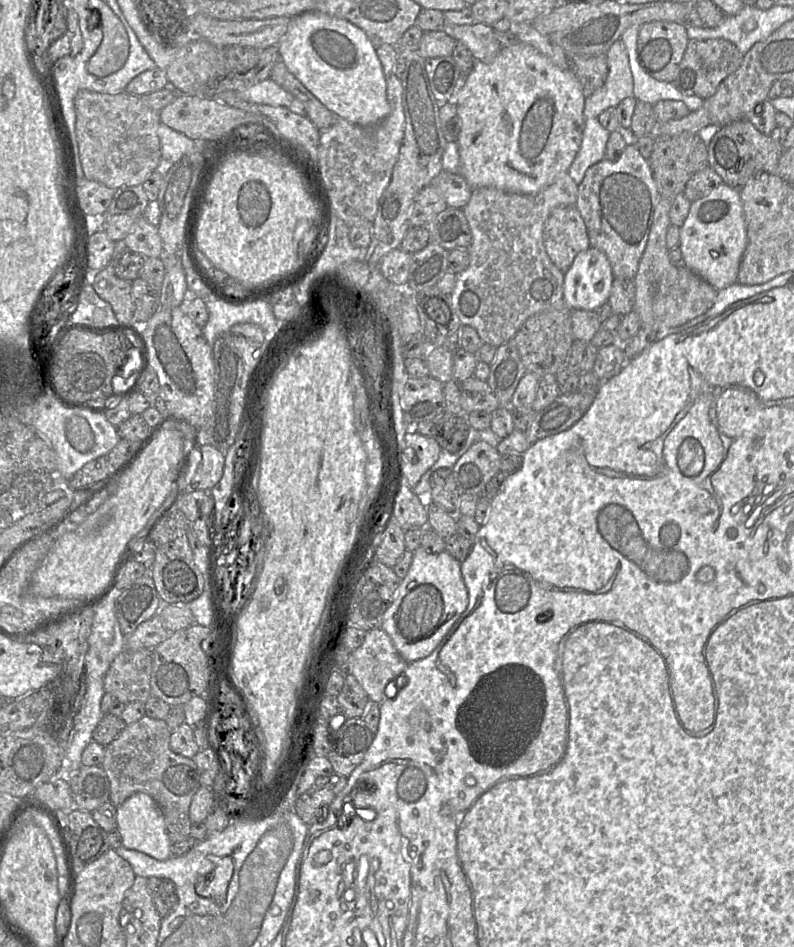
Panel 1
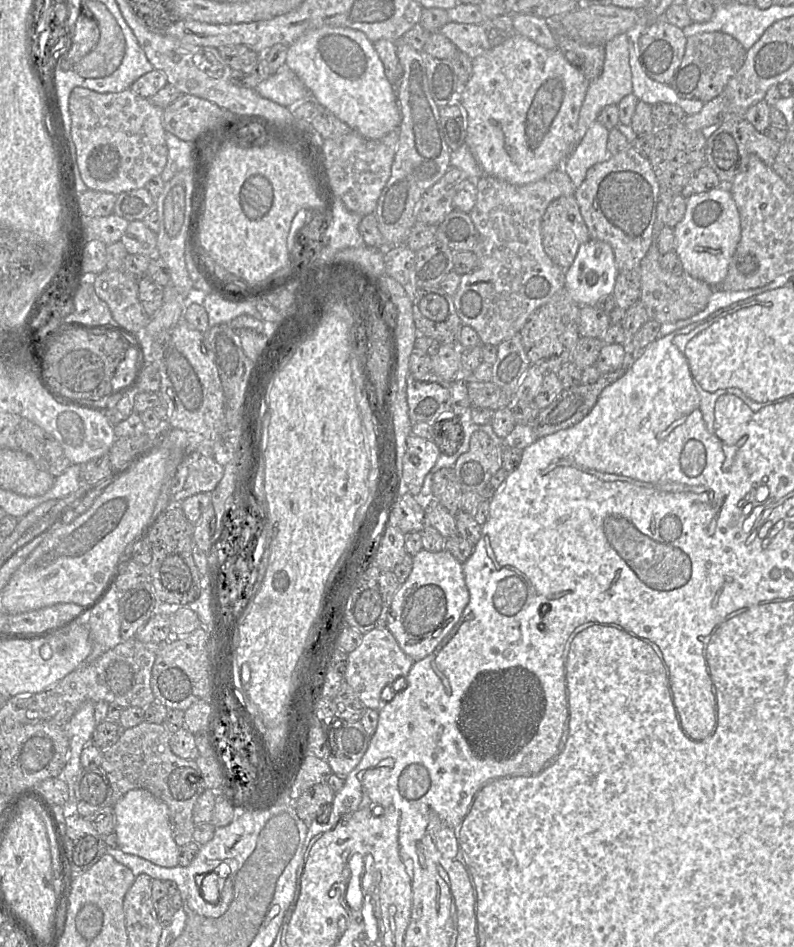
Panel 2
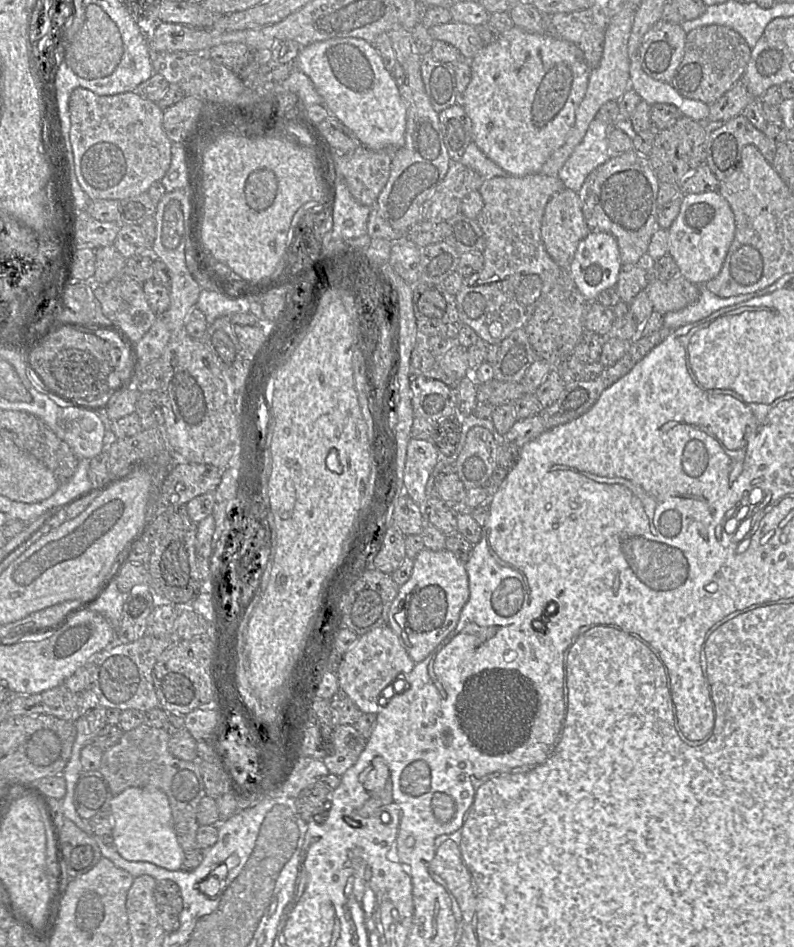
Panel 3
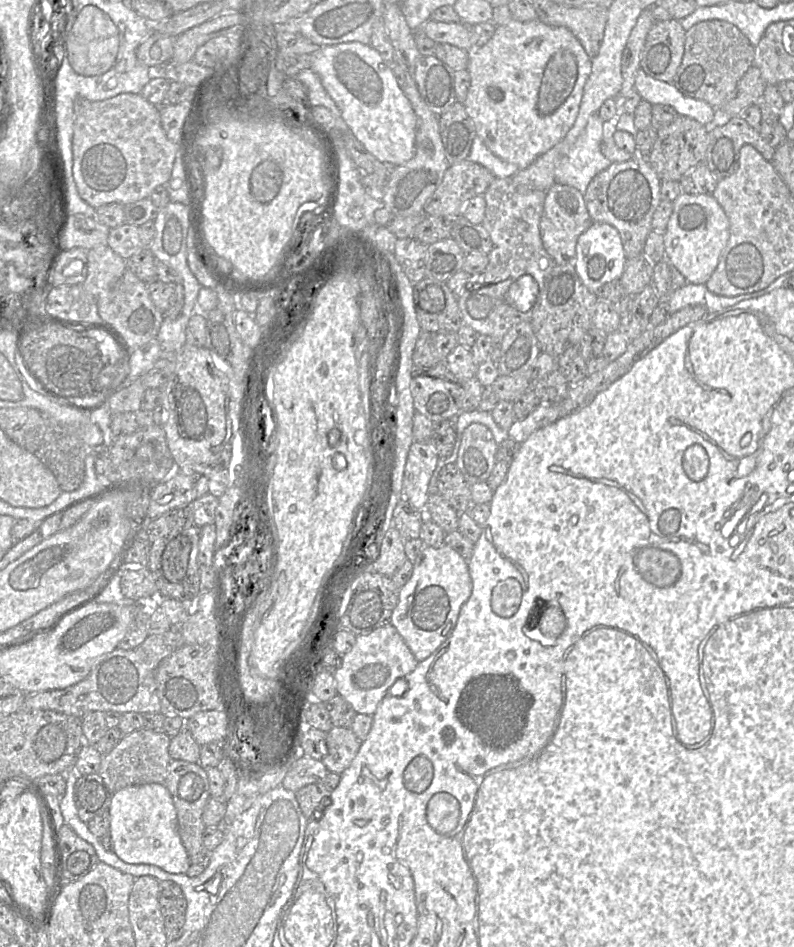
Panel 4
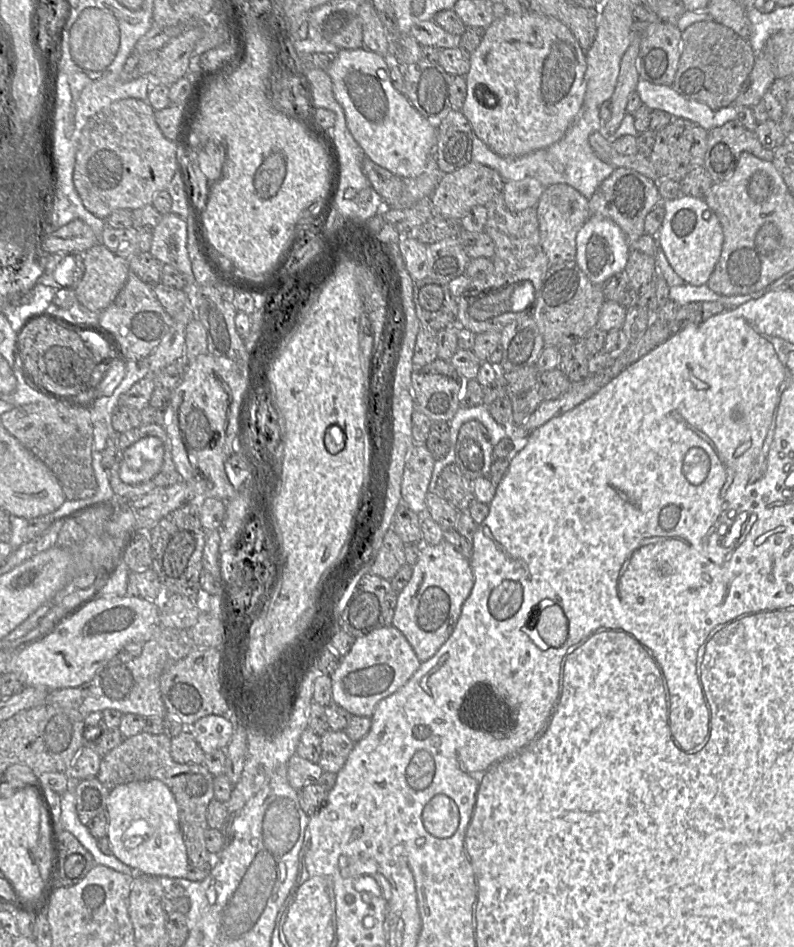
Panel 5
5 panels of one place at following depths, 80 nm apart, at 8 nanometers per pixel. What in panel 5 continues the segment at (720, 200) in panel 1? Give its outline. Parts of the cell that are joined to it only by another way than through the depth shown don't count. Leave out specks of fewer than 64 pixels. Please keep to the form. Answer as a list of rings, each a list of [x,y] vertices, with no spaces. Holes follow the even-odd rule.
[[[681,195],[661,203],[665,216],[656,235],[658,248],[663,250],[674,272],[686,284],[706,284],[720,258],[724,241],[723,230],[716,214],[704,199],[691,196]]]

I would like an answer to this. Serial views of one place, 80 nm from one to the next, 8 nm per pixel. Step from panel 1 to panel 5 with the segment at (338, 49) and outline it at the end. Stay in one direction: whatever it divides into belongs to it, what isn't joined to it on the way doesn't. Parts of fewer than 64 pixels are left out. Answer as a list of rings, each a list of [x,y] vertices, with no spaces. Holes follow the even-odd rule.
[[[365,47],[341,49],[332,57],[326,71],[332,80],[334,97],[344,110],[347,128],[365,156],[400,178],[413,178],[421,175],[426,169],[430,156],[435,156],[436,125],[421,115],[407,97],[394,88],[389,59]]]

